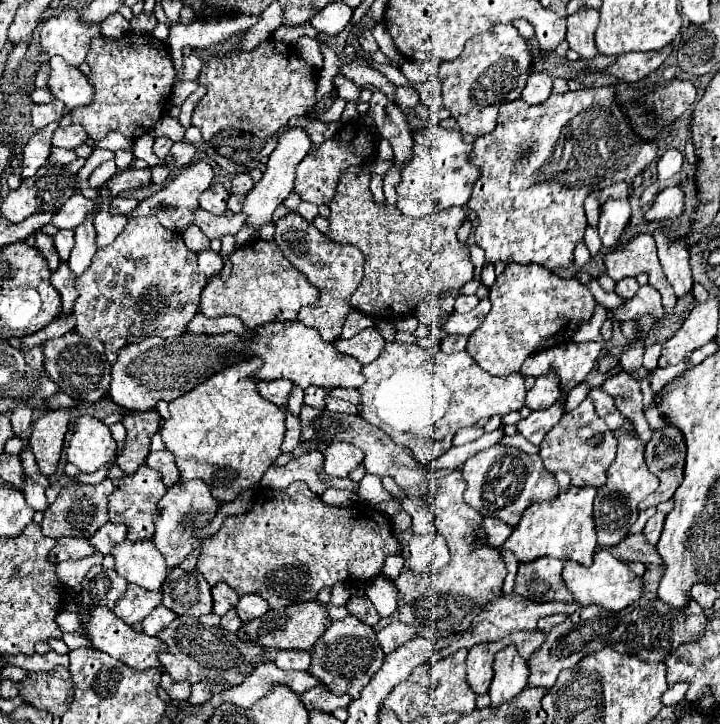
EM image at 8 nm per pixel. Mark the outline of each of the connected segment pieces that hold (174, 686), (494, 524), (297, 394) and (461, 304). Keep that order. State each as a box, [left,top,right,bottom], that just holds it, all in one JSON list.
[[161,672,191,700],[483,518,513,548],[285,386,303,416],[455,294,479,314]]

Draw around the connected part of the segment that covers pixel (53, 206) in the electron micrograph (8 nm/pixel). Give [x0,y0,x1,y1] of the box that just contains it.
[1,164,73,224]

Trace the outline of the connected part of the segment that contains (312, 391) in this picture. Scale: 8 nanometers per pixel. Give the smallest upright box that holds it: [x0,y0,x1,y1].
[305,386,325,408]

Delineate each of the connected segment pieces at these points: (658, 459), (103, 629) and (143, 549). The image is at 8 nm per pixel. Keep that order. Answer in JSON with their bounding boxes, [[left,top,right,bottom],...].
[[639,420,687,510],[87,606,165,670],[113,540,169,590]]

